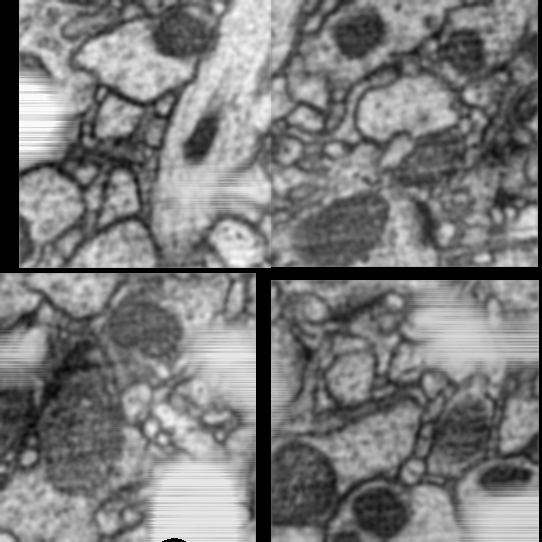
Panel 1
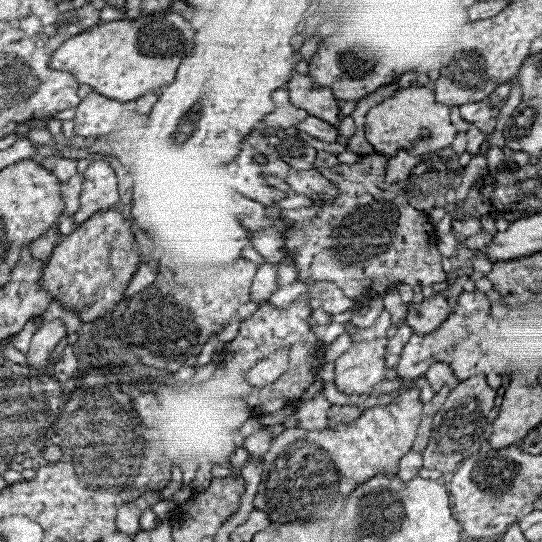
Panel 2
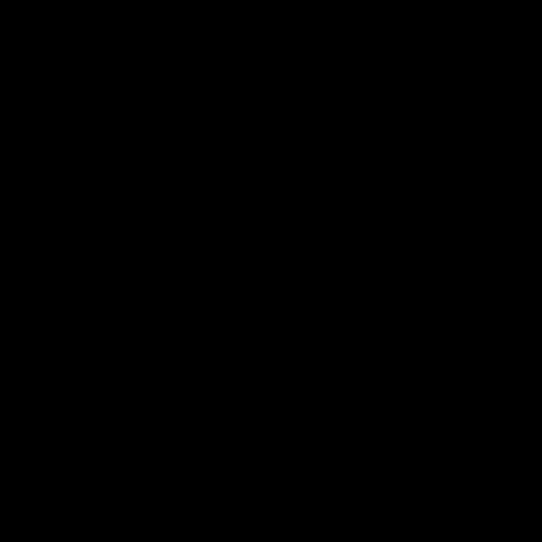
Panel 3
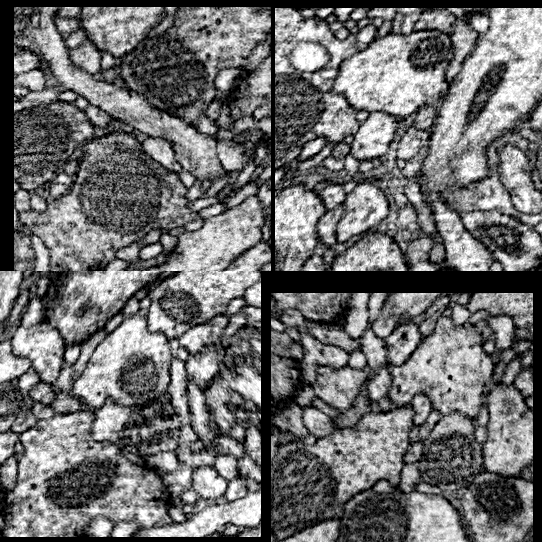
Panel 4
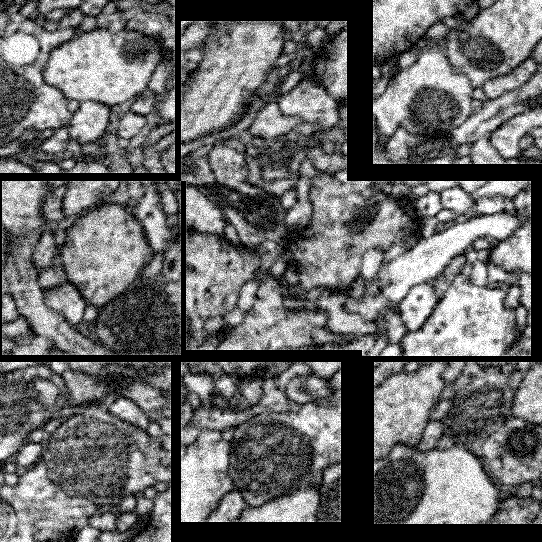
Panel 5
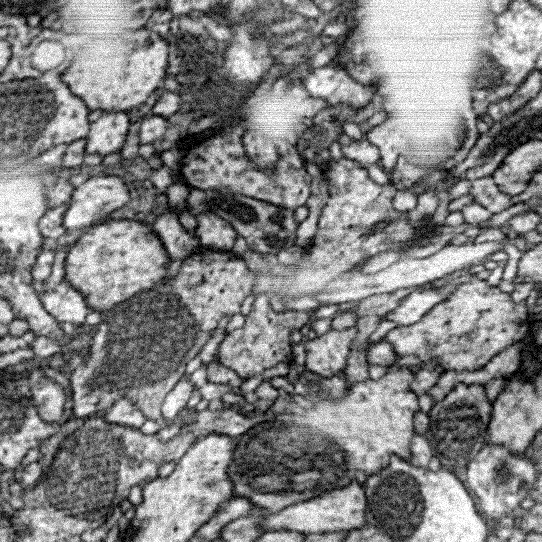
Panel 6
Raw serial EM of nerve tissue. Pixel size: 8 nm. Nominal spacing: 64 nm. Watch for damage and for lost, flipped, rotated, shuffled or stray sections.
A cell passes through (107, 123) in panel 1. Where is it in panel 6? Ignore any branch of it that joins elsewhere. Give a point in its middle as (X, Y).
(107, 136)

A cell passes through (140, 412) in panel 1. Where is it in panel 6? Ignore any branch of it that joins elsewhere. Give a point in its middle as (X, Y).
(122, 411)

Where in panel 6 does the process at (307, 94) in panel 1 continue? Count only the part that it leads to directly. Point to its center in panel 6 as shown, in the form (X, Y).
(333, 84)

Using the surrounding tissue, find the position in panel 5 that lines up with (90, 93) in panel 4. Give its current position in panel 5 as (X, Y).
(73, 348)

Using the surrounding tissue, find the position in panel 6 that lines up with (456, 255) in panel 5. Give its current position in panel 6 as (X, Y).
(474, 262)

